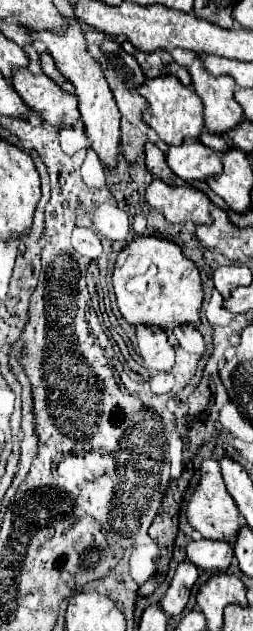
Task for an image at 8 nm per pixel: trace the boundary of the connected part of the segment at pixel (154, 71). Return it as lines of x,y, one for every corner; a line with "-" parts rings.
124,42
122,48
138,60
138,64
140,64
146,78
158,78
158,76
164,76
164,74
172,74
184,86
190,84
188,70
184,66
176,64
174,58
166,50
158,50
158,52
152,52
152,54
142,54
142,50
138,50
132,42

